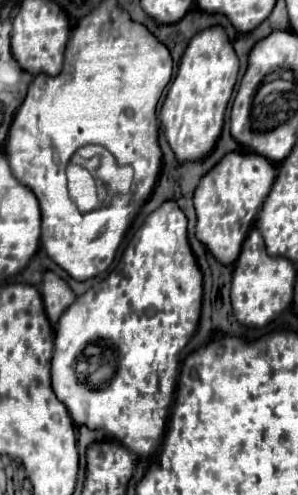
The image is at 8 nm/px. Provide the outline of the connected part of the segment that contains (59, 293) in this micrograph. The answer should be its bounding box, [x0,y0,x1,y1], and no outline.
[42,272,76,326]

